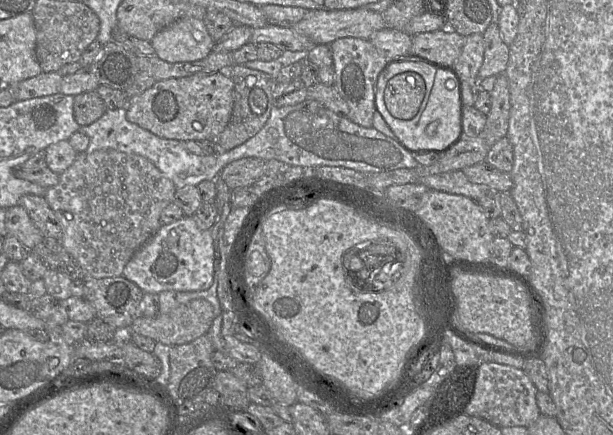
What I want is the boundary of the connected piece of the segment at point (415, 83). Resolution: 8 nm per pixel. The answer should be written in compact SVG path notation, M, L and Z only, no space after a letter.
M407 71L389 80L384 92L384 101L393 117L411 120L417 115L425 93L424 79L415 72Z

